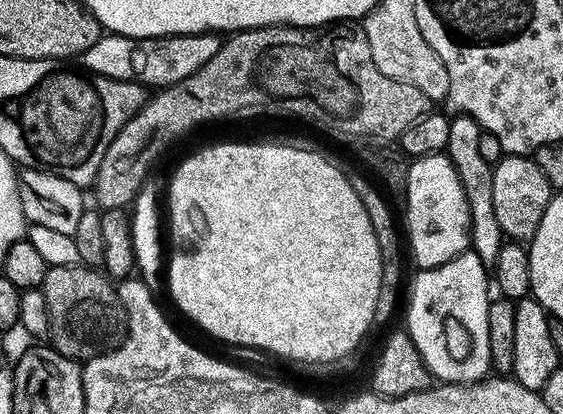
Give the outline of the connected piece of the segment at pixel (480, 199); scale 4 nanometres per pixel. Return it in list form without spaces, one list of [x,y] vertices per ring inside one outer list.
[[[463,113],[453,114],[450,118],[450,141],[446,152],[448,160],[454,165],[462,185],[466,189],[466,197],[470,201],[470,215],[472,217],[471,250],[485,264],[495,264],[500,248],[505,246],[506,240],[502,229],[498,229],[498,220],[494,213],[494,200],[490,189],[493,164],[488,163],[478,149],[478,141],[482,128],[474,117]]]

